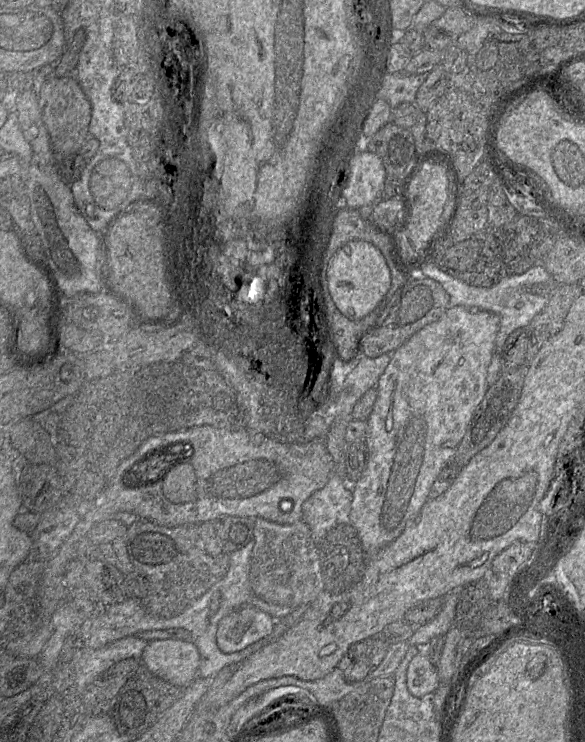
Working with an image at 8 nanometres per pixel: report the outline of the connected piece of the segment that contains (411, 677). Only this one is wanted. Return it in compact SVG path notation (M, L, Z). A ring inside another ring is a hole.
M421 650L408 666L408 690L415 697L430 698L440 685L437 666Z

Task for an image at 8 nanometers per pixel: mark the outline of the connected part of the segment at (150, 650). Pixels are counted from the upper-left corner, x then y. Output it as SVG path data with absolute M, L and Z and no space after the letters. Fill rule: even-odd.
M152 640L144 649L141 662L159 678L185 688L198 677L200 654L192 641Z

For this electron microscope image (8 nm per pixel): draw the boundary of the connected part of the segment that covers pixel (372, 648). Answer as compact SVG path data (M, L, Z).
M375 636L352 645L338 664L348 682L358 682L375 670L386 657L390 644Z

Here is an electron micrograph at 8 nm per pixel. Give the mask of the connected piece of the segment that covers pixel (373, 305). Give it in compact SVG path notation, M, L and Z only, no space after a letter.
M351 241L338 249L329 262L328 291L337 309L348 319L361 321L375 311L391 285L391 272L379 249L366 241Z

